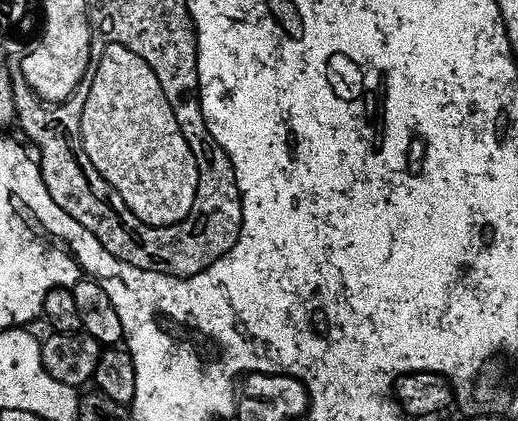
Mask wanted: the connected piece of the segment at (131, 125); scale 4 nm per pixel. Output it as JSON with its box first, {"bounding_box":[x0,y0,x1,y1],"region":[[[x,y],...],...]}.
{"bounding_box":[81,45,199,225],"region":[[[109,45],[99,59],[99,67],[96,68],[95,79],[92,80],[91,91],[83,103],[81,112],[81,138],[83,139],[83,151],[87,151],[87,159],[95,163],[95,171],[119,191],[119,199],[131,207],[138,221],[148,225],[174,225],[184,219],[191,211],[191,207],[197,204],[197,184],[199,183],[199,171],[195,163],[195,155],[191,155],[191,147],[187,147],[187,139],[183,139],[183,131],[179,131],[179,123],[175,123],[175,111],[171,111],[171,103],[167,103],[167,95],[163,95],[163,87],[159,87],[159,79],[155,79],[155,71],[147,67],[147,63],[135,51],[129,51],[123,45]]]}

